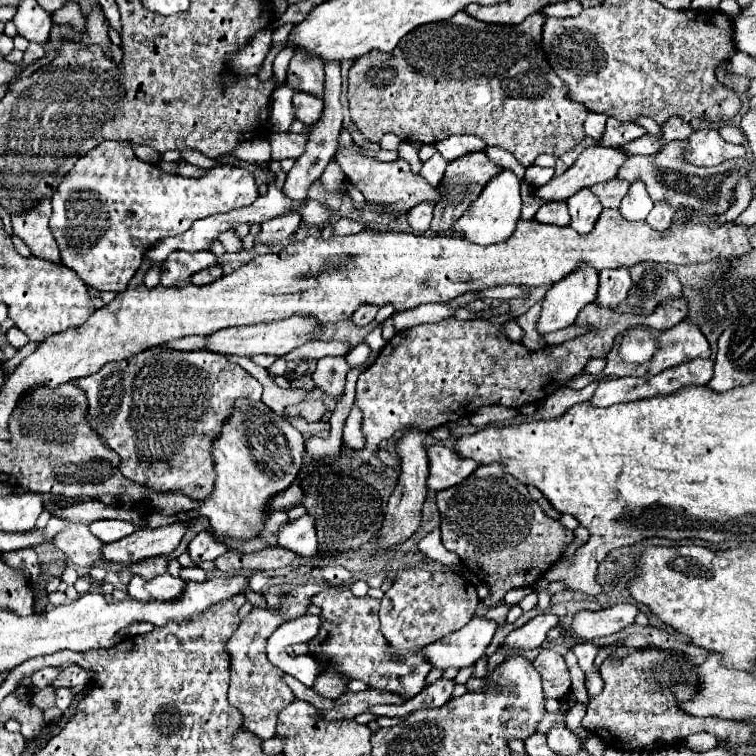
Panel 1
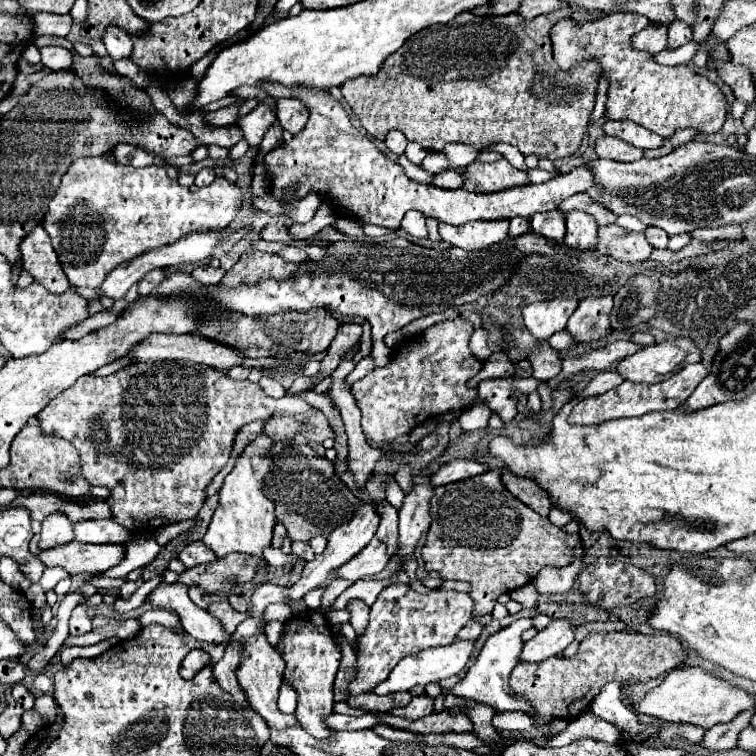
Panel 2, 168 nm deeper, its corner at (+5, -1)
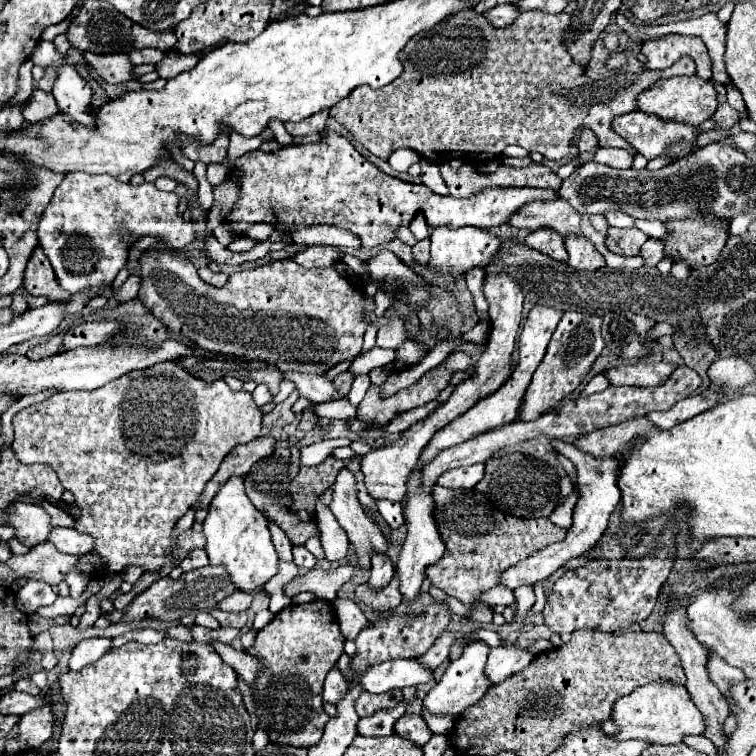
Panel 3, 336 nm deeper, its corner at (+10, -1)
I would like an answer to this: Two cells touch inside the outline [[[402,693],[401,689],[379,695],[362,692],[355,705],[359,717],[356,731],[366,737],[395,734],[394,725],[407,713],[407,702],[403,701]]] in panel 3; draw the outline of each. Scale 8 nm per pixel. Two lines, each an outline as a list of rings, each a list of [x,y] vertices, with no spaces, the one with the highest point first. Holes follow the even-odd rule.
[[[394,689],[384,694],[373,695],[369,692],[362,692],[356,700],[355,710],[358,717],[372,716],[374,712],[394,708],[403,701],[401,689]]]
[[[400,701],[394,708],[374,712],[372,716],[359,717],[356,731],[363,736],[390,736],[395,734],[394,725],[407,711],[407,702]]]

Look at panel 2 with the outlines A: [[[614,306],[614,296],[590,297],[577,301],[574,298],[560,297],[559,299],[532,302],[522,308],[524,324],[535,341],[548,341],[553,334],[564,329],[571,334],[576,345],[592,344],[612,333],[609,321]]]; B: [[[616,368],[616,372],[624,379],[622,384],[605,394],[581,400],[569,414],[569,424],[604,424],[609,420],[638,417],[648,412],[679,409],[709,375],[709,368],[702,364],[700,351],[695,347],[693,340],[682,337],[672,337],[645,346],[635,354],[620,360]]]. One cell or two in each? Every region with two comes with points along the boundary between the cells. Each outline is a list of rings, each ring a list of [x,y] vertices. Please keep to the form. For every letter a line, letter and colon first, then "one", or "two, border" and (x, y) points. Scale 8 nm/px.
A: two, border (578, 301), (566, 322), (565, 328)
B: two, border (701, 362), (688, 363), (669, 377), (656, 383), (624, 380)

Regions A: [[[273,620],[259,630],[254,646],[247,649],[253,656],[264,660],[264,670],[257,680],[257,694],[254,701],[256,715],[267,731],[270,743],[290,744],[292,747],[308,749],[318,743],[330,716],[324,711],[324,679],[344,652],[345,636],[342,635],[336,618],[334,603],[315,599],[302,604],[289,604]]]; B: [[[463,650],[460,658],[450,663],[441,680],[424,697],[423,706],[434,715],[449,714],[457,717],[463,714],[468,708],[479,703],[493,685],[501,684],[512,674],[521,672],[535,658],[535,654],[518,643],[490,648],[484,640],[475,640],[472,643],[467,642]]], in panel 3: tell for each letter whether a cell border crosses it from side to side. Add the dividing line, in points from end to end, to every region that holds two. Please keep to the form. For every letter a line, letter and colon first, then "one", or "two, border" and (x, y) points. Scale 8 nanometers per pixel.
A: one
B: two, border (491, 648), (487, 654), (484, 671), (492, 685)

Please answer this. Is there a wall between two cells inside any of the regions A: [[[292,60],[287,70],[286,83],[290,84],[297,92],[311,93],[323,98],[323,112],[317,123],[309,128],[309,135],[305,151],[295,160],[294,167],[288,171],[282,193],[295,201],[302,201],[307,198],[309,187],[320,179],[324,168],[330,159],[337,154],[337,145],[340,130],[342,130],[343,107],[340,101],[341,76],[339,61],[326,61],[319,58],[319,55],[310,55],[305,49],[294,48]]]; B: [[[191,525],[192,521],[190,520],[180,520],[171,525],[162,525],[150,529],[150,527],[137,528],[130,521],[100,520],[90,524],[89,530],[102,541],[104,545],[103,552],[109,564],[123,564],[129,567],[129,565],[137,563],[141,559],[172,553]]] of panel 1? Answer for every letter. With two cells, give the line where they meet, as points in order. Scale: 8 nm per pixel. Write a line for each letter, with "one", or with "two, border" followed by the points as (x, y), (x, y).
A: two, border (323, 60), (321, 63), (324, 76), (322, 84), (323, 97)
B: two, border (136, 528), (125, 537), (104, 545)

